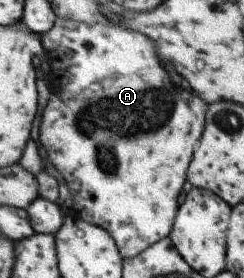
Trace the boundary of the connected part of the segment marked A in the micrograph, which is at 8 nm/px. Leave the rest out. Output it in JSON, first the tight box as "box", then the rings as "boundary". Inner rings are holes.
{"box":[38,18,206,259],"boundary":[[[56,18],[54,25],[39,37],[43,54],[51,60],[51,84],[49,84],[49,100],[43,108],[38,127],[38,140],[41,148],[47,154],[47,160],[53,168],[64,178],[69,192],[71,192],[72,205],[69,214],[83,219],[87,223],[93,223],[107,231],[114,240],[115,246],[122,259],[128,259],[144,251],[154,242],[165,238],[170,233],[174,216],[178,207],[177,196],[181,192],[181,186],[186,180],[186,170],[192,157],[196,142],[204,129],[206,102],[195,93],[181,90],[173,86],[167,80],[167,72],[163,70],[163,64],[156,53],[154,42],[140,32],[128,29],[123,25],[109,25],[107,23],[84,23],[66,18]]]}

